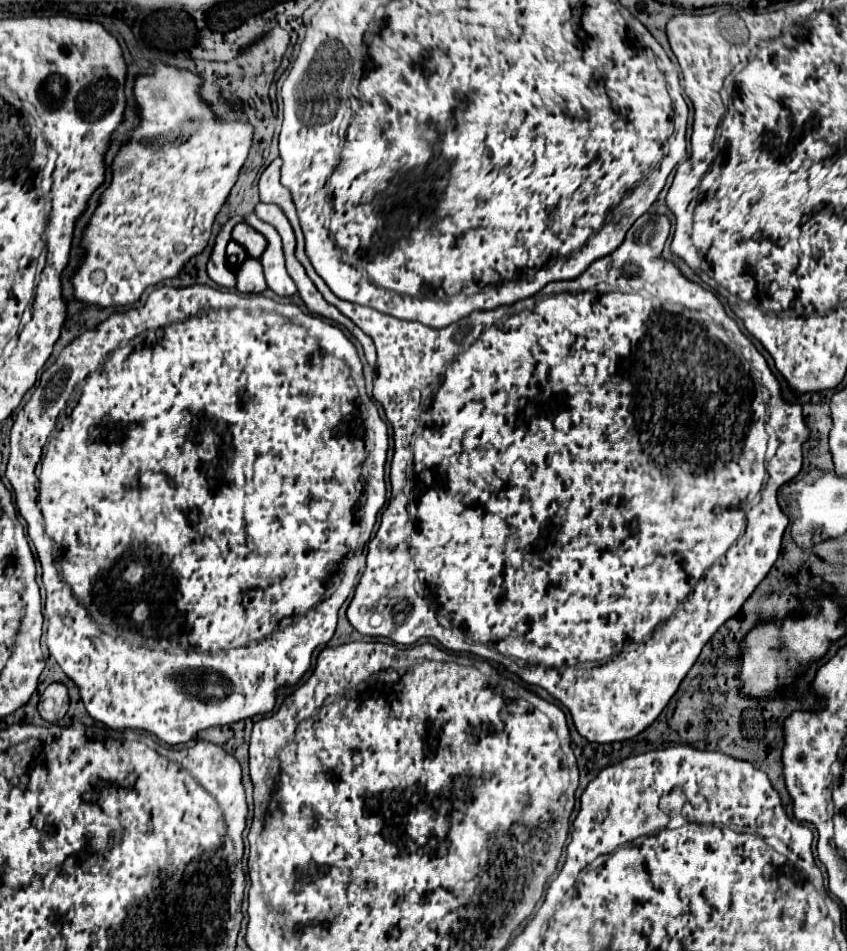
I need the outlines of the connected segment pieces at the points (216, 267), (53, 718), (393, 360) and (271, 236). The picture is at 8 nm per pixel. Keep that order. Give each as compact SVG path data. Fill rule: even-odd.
M234 216L220 228L220 232L216 236L216 242L212 246L212 256L210 256L208 264L206 264L208 276L218 286L224 286L224 288L234 288L236 286L234 274L228 270L228 264L226 264L226 244L230 242L230 232L238 222L240 222L240 216Z
M54 682L42 692L38 712L46 722L58 722L68 712L68 706L70 706L68 688L62 682Z
M276 158L260 176L258 180L258 188L260 188L260 200L268 200L268 202L276 202L286 218L290 220L292 228L294 228L294 234L296 234L296 258L298 262L304 266L306 274L310 276L310 280L316 284L316 288L320 290L320 294L326 298L326 302L330 302L332 306L336 306L344 316L348 316L358 328L362 328L376 344L376 350L378 350L378 362L376 362L376 378L374 378L374 398L384 406L384 412L386 412L386 418L390 420L392 424L392 430L394 430L394 462L392 462L392 472L390 472L390 480L392 480L392 498L390 498L390 504L388 508L382 512L382 522L380 522L380 528L376 532L376 536L370 540L368 544L368 556L366 556L366 570L356 586L356 594L348 606L348 620L350 624L364 636L382 636L382 638L388 638L396 644L404 644L404 646L410 646L410 644L416 644L420 638L434 638L438 640L444 648L452 650L452 652L472 652L476 656L482 656L482 658L488 658L488 660L496 660L500 664L506 666L508 672L514 672L518 674L526 684L532 684L532 686L540 686L544 688L550 696L554 696L556 700L560 700L572 714L572 720L574 720L574 726L578 730L580 736L584 736L588 742L596 742L596 744L608 744L608 742L622 742L622 740L630 740L634 738L636 734L640 734L642 730L646 730L658 716L660 712L664 710L664 706L670 702L670 698L674 696L674 692L678 690L682 678L688 674L690 666L698 660L700 656L700 650L704 648L704 644L712 638L712 634L732 616L738 614L740 606L746 602L746 598L754 592L754 588L764 580L764 576L768 574L768 570L774 566L776 558L778 558L778 552L780 552L780 542L782 542L782 534L788 526L788 518L784 516L784 512L780 510L778 506L778 488L786 482L790 482L796 474L798 474L802 468L802 444L810 438L810 430L804 422L804 416L802 416L802 406L800 404L792 404L792 402L786 402L780 394L780 384L776 380L776 376L772 374L772 370L768 368L764 356L758 352L758 354L752 354L752 360L748 358L748 354L742 352L742 346L748 346L748 338L740 332L738 324L734 318L730 318L720 302L720 298L702 288L698 282L692 282L688 280L674 262L670 260L664 260L662 258L662 250L664 250L664 244L666 244L666 238L670 234L670 220L668 216L660 216L660 214L642 214L636 224L628 230L624 242L620 244L620 248L616 248L612 254L604 256L604 258L598 258L592 262L592 266L580 274L578 278L574 280L564 280L564 282L552 282L544 288L544 292L550 292L546 294L542 300L538 300L534 306L528 306L528 308L522 308L518 310L516 306L498 306L494 310L476 310L472 312L470 316L466 318L460 318L458 322L446 326L446 328L428 328L424 324L418 324L418 322L406 322L406 320L398 320L398 318L392 318L388 314L380 314L378 310L372 310L372 308L364 308L364 306L358 306L358 304L352 304L352 302L346 302L346 300L340 300L338 296L332 294L332 290L324 284L324 280L312 270L312 264L308 262L306 254L304 254L304 236L302 236L302 230L300 230L300 224L298 224L298 216L296 216L296 208L294 208L294 202L292 202L292 194L286 186L280 184L280 164L282 160ZM624 286L642 286L642 290L632 290L632 292L624 292ZM766 402L768 402L768 424L774 428L776 436L778 436L778 450L776 454L772 456L772 462L766 466L766 444L768 444L768 432L766 432ZM768 472L768 486L762 490L762 482L764 482L764 476Z
M248 214L244 220L254 230L264 234L264 238L268 242L266 250L260 256L260 264L264 268L264 278L266 278L268 288L274 290L278 296L292 296L292 294L296 294L298 288L296 288L294 280L288 276L288 272L284 268L284 254L282 254L282 242L280 242L278 232L270 224L262 222L256 214Z

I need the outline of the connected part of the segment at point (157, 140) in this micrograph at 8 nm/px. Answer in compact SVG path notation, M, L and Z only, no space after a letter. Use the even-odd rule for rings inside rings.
M156 64L154 74L136 78L134 96L142 112L142 122L114 160L112 184L102 194L102 202L86 228L86 260L72 278L78 300L100 306L134 304L146 286L178 276L182 266L206 248L214 218L236 184L238 172L248 156L252 126L248 122L218 122L208 104L198 98L200 84L202 80L198 76L164 64Z

